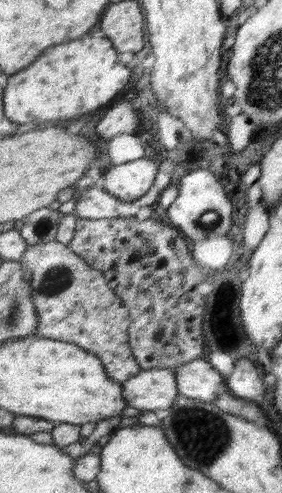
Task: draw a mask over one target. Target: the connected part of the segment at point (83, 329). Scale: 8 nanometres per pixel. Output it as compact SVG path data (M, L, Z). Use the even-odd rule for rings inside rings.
M62 242L28 246L21 264L30 270L32 299L38 313L37 338L72 342L83 350L93 352L104 362L110 379L126 382L142 372L134 359L128 337L132 317L122 299L108 288L101 270L94 269Z

